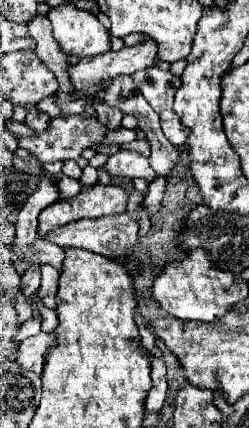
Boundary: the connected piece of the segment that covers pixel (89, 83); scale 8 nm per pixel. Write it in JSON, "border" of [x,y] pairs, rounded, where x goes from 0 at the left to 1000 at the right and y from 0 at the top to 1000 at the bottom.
{"border":[[[574,82],[582,91],[534,110],[494,110],[478,119],[438,119],[430,129],[390,129],[382,138],[325,138],[325,147],[309,152],[285,152],[277,157],[277,175],[285,175],[285,189],[309,208],[309,222],[317,227],[341,227],[341,222],[365,222],[373,213],[390,213],[382,203],[406,194],[406,189],[430,189],[430,185],[454,185],[470,175],[526,175],[558,161],[598,161],[631,147],[631,100],[622,91],[598,91],[590,82]]]}

